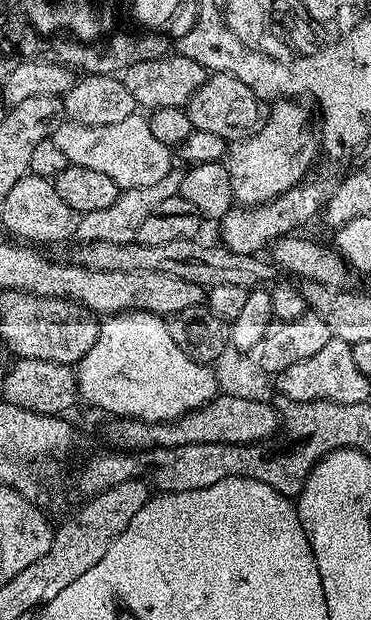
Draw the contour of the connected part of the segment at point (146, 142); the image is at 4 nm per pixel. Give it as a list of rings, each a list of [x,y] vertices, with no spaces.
[[[136,115],[121,119],[121,123],[108,125],[66,124],[54,126],[53,140],[57,151],[61,151],[61,155],[65,155],[70,164],[89,167],[93,171],[101,171],[101,175],[109,175],[109,179],[113,179],[120,190],[149,187],[149,183],[157,183],[172,172],[172,150],[152,134],[146,116]]]

